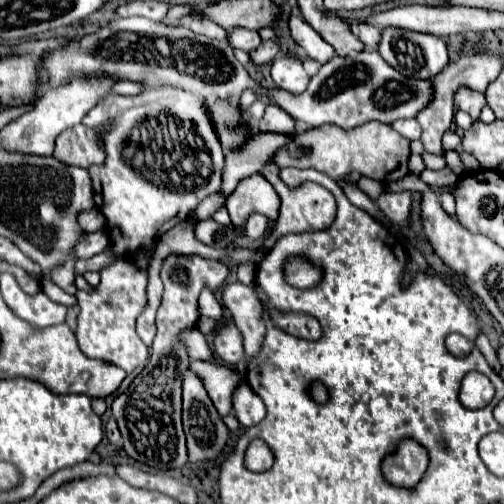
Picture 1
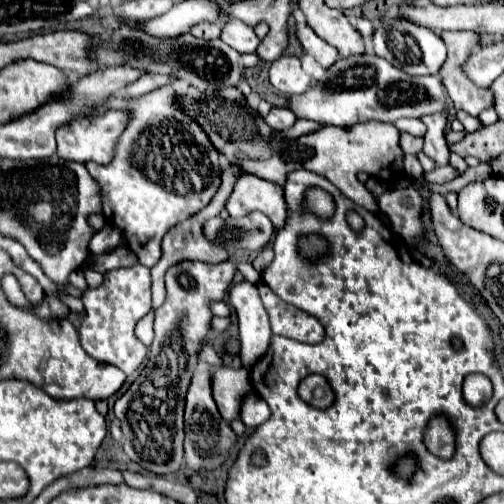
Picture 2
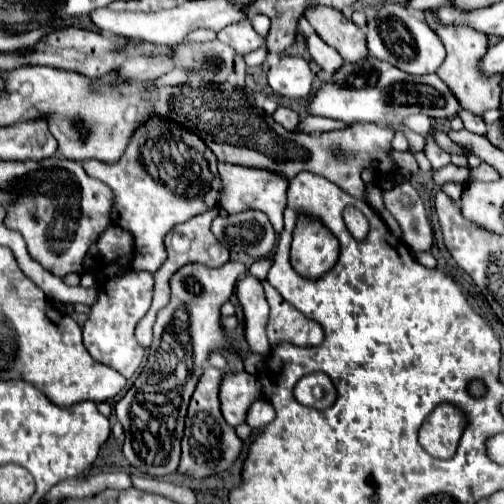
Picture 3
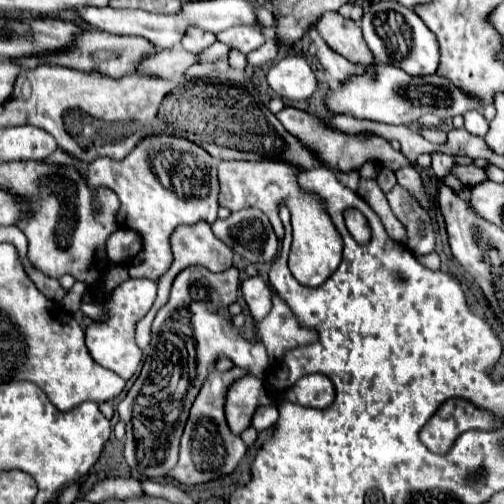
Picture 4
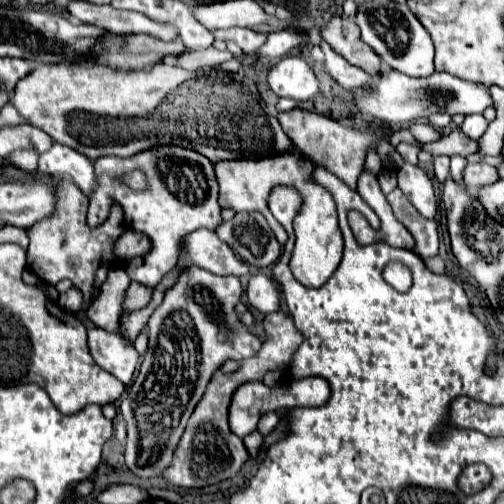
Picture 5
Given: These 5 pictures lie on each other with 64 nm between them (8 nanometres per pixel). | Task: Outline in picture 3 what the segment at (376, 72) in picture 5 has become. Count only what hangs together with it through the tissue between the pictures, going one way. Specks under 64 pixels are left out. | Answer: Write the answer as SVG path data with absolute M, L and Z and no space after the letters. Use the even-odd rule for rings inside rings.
M320 6L320 8L314 8L312 12L308 12L306 20L312 24L316 34L328 46L338 50L338 54L346 62L358 64L364 58L368 58L364 32L354 22L344 18L344 14L340 10Z

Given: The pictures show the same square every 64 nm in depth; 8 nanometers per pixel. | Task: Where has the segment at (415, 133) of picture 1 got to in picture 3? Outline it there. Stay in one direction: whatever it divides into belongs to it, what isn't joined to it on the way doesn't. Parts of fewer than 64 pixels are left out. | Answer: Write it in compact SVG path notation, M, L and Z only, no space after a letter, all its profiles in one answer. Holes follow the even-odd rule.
M418 114L418 116L410 116L408 120L404 120L404 126L408 126L410 130L426 136L430 132L430 128L432 128L432 120L428 116L420 116Z

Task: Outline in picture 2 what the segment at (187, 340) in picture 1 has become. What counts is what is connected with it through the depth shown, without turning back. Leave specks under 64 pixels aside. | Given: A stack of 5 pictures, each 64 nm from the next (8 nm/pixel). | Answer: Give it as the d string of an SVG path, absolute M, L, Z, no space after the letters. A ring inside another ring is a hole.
M208 344L202 346L202 350L200 350L200 360L208 362L210 366L222 366L222 358L220 358L220 356L214 352L214 348L208 346Z

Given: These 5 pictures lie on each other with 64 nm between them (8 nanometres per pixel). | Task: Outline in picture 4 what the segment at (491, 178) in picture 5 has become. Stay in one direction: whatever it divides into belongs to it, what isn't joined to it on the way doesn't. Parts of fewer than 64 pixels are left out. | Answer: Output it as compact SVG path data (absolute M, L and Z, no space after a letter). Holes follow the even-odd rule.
M468 164L468 166L454 166L452 172L454 172L454 174L462 180L462 184L468 186L468 188L472 188L472 186L476 186L476 184L488 180L486 170L484 170L484 168L478 168L478 166L474 166L474 164Z

